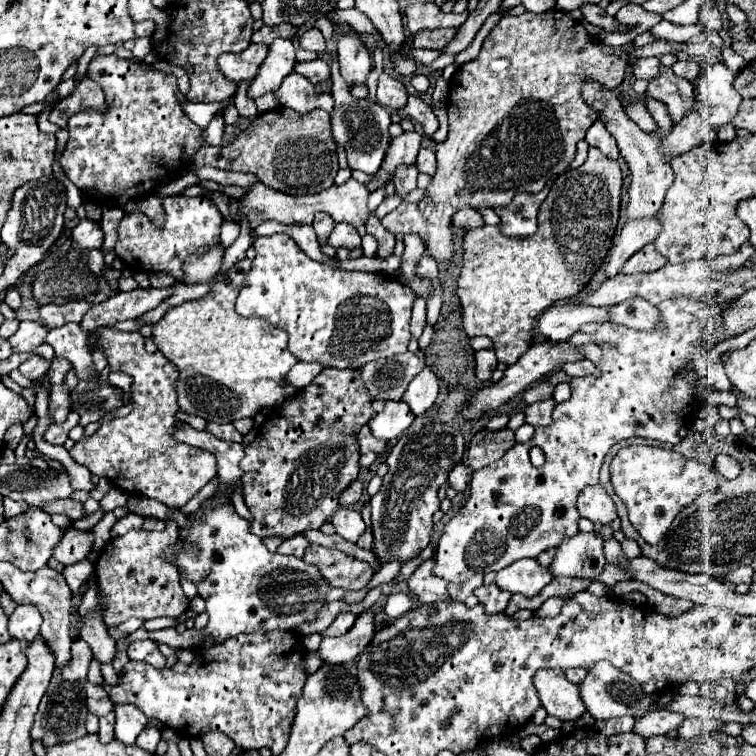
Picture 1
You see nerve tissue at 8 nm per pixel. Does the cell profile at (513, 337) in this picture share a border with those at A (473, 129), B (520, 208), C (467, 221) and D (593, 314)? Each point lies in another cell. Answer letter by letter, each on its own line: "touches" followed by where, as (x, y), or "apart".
A: touches (559, 175)
B: touches (537, 220)
C: touches (476, 227)
D: touches (540, 315)

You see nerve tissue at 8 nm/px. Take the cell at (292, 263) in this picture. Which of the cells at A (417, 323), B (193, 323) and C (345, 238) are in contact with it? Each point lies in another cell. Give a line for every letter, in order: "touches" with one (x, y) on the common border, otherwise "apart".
A: touches (411, 317)
B: touches (261, 317)
C: apart

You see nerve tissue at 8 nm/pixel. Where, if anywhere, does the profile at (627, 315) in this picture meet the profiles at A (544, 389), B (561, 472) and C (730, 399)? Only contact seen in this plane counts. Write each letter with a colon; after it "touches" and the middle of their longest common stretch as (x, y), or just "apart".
A: apart
B: touches (640, 329)
C: apart

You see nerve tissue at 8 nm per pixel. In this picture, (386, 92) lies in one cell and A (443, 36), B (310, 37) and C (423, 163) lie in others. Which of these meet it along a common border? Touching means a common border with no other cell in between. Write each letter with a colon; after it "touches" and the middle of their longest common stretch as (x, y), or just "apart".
A: apart
B: apart
C: apart

